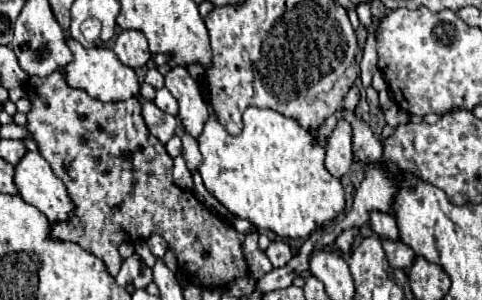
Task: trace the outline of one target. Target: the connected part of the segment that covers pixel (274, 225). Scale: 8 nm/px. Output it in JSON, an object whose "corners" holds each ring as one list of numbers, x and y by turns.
{"corners":[[248,107,248,109,244,111,244,129,242,129,242,133,240,133,238,137,228,135,226,129,218,123,218,119,210,115,210,119,206,121,206,127,204,127,204,131,202,131,202,135,198,137,198,145,200,145,200,153,202,153,202,157,204,157,204,161,202,161,202,165,200,165,200,175,202,175,202,179,204,179,206,189,208,189,208,191,210,191,210,193,212,193,212,195,214,195,214,197,232,213,232,215,236,215,236,217,240,217,240,219,248,219,250,223,254,223,256,229,268,229,268,231,276,233,278,237,306,239,316,227,320,227,320,225,324,225,324,223,332,221,332,219,338,217,338,215,344,211,344,207,346,207,344,187,342,187,340,179,334,177,334,175,330,175,328,169,324,167,324,147,316,143,316,139,310,135,310,131,302,129,294,119,288,119,288,117,280,115,278,111,260,109,260,107]]}

